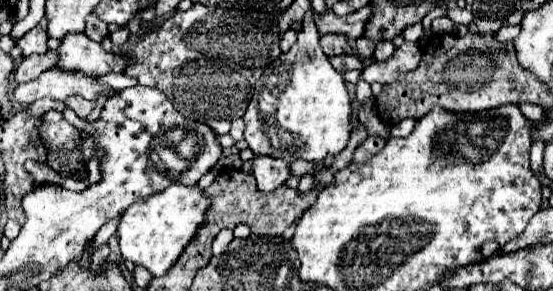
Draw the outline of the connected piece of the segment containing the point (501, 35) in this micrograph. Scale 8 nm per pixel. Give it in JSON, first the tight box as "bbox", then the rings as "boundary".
{"bbox":[494,25,520,43],"boundary":[[[514,25],[514,27],[502,27],[500,31],[494,33],[494,39],[500,41],[500,43],[510,43],[514,41],[514,35],[520,33],[520,25]]]}

